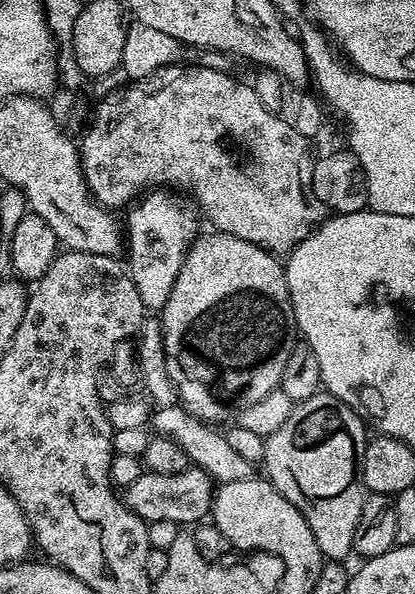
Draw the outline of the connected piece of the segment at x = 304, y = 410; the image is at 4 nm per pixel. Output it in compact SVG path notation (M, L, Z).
M327 391L315 393L310 399L299 402L293 408L290 419L266 438L266 455L262 462L267 480L271 481L279 493L304 515L310 531L314 531L314 539L318 543L321 555L328 561L343 562L344 557L352 557L354 550L354 531L358 527L358 519L362 515L364 498L363 488L348 489L357 484L360 464L364 458L364 447L370 437L366 432L363 419L346 403L332 396Z

